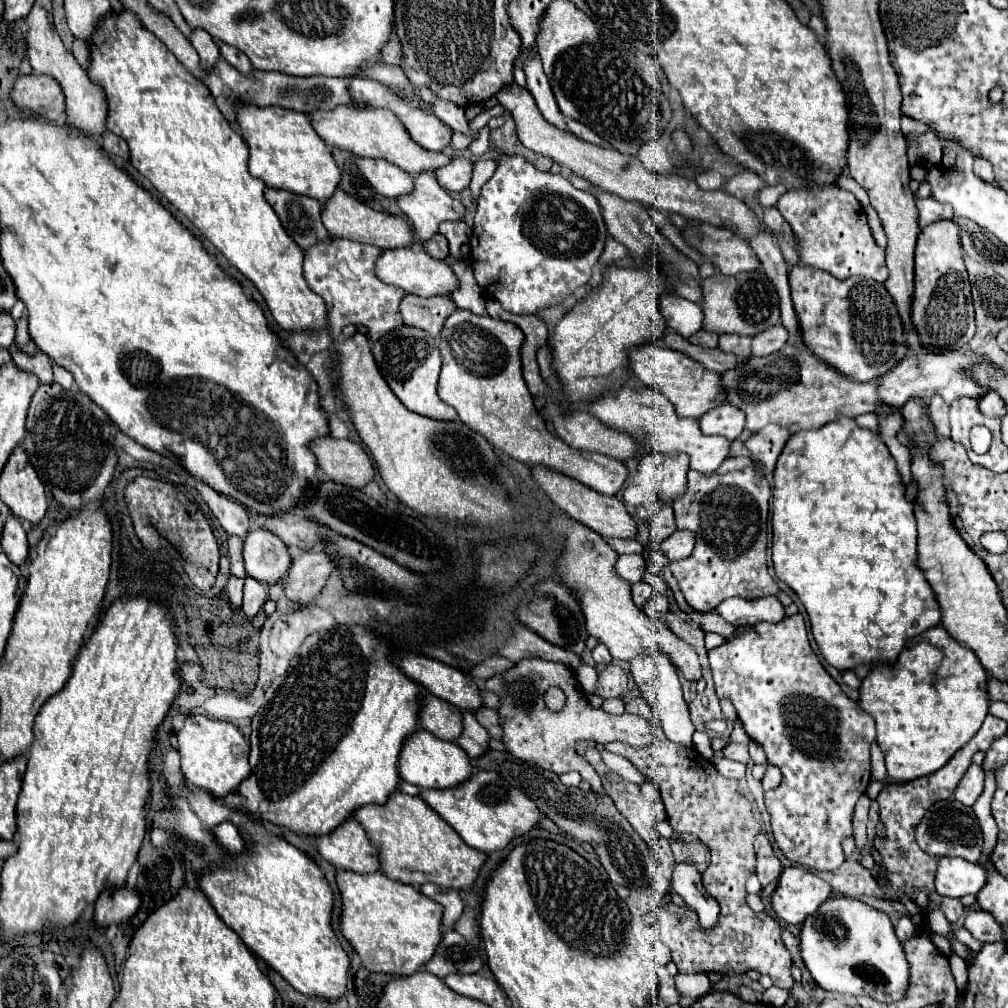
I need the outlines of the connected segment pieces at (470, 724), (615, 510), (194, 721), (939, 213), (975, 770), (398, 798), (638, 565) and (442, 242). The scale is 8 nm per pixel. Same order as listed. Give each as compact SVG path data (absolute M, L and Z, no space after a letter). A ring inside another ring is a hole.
M470 711L464 713L464 731L462 735L456 739L456 743L472 757L478 759L482 757L488 749L490 749L490 735L486 733L486 729L476 723L474 715Z
M534 467L532 469L532 477L538 483L538 487L544 489L546 495L560 509L564 509L572 519L576 519L578 523L590 527L598 535L602 535L602 537L618 537L618 539L636 539L636 521L626 511L624 503L618 497L602 495L602 493L598 493L598 491L582 485L580 481L570 479L570 477L562 475L562 473L556 473L556 471L546 469L546 467Z
M192 715L184 721L184 727L178 731L176 737L180 743L178 753L182 759L182 771L190 785L200 787L214 797L224 797L236 791L242 779L250 775L250 745L234 723L210 719L206 715Z
M916 199L916 207L918 207L918 223L920 227L926 227L938 219L954 219L952 209L948 209L948 205L936 203L936 199Z
M972 763L966 771L966 775L962 777L962 781L958 783L954 797L962 803L962 805L974 805L976 799L982 795L984 791L984 769L976 763Z
M396 791L384 807L364 805L354 813L354 819L364 825L370 839L380 847L382 873L406 885L436 883L450 889L468 889L476 883L486 853L468 847L460 835L430 807L422 797L412 797Z
M620 555L616 561L616 573L630 585L642 581L646 571L648 571L648 565L642 555Z
M436 233L430 241L424 243L424 249L428 255L432 255L434 259L446 259L448 257L448 241L444 235Z

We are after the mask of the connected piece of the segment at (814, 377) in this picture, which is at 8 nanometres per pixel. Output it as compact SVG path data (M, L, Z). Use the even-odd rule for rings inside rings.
M792 345L782 347L768 357L752 357L744 369L726 371L722 375L722 385L726 387L728 403L740 407L746 413L746 427L756 433L768 423L776 423L780 427L790 429L792 433L804 429L818 429L828 421L834 421L836 415L858 417L862 413L878 413L878 429L880 437L896 459L898 471L904 483L910 483L910 451L898 441L898 433L904 427L902 409L894 409L892 413L882 413L880 407L886 405L878 395L880 379L856 383L848 377L838 375L834 369L826 367L826 363L818 361L818 357L810 351L800 351Z

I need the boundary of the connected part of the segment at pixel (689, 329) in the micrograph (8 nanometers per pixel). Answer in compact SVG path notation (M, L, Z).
M674 293L662 297L662 313L666 317L666 323L676 333L682 333L684 337L690 337L702 329L702 307L678 297Z

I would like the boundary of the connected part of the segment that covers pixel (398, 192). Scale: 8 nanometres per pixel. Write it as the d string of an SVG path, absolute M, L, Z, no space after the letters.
M360 157L358 169L378 193L390 199L398 199L402 195L408 195L408 191L414 191L414 177L384 159Z

